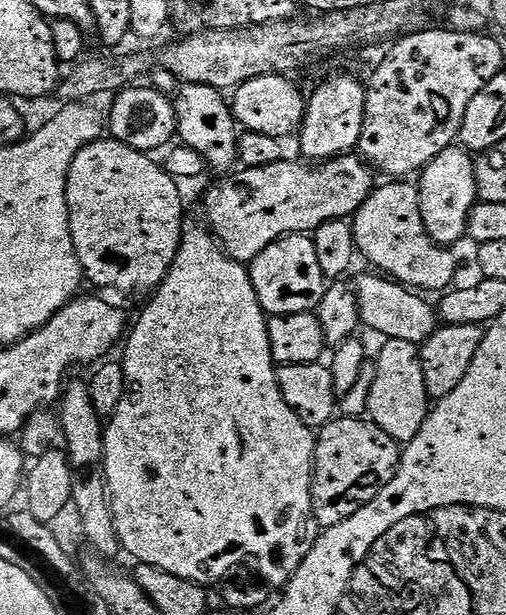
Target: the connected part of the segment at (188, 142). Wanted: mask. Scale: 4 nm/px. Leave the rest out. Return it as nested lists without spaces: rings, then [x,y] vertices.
[[[183,84],[174,97],[177,117],[177,136],[182,147],[197,150],[204,165],[219,174],[231,174],[239,164],[240,129],[237,127],[235,114],[231,110],[228,97],[218,88],[200,84]]]

